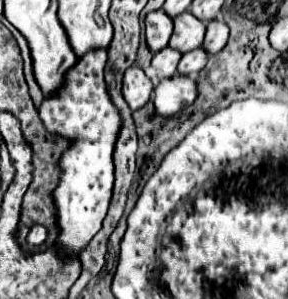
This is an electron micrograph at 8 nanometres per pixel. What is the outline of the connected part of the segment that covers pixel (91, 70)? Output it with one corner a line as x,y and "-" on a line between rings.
90,49
78,57
76,65
64,75
62,87
46,97
40,105
40,119
52,133
72,139
72,147
62,155
62,181
56,189
56,207
60,223
60,239
56,241
68,253
80,253
84,245
100,231
108,211
114,187
112,153
122,129
122,117
110,99
104,81
106,49

